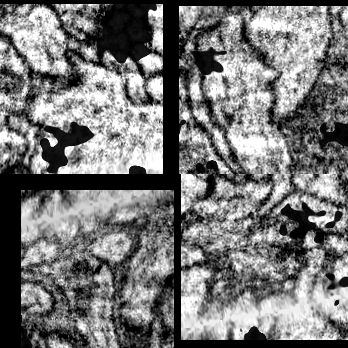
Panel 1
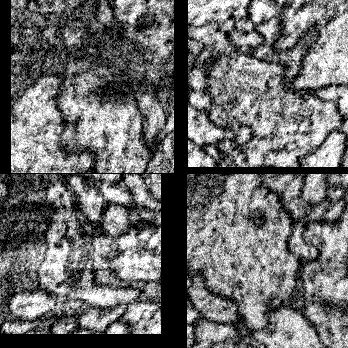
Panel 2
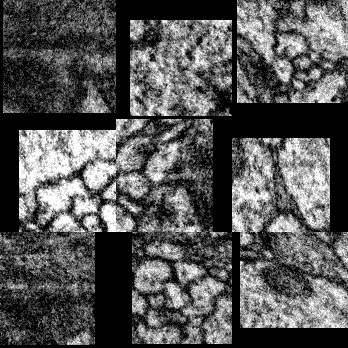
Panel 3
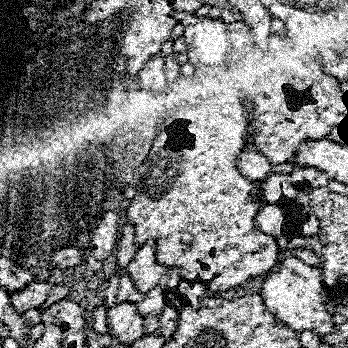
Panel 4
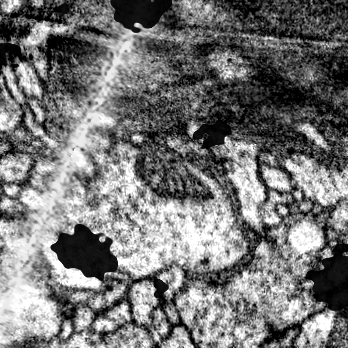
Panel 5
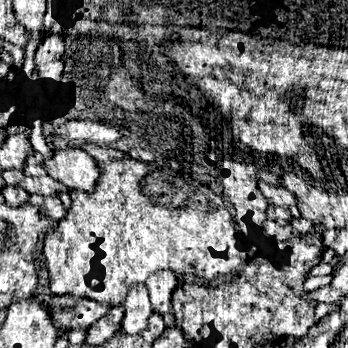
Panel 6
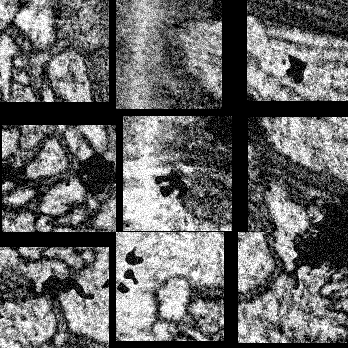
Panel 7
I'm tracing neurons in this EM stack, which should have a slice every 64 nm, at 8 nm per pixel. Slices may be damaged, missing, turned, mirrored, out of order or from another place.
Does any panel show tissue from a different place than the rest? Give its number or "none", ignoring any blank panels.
none

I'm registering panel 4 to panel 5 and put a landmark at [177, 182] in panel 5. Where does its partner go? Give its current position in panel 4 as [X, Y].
[172, 157]

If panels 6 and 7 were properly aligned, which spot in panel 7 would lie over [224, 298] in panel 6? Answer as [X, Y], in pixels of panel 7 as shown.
[251, 307]

